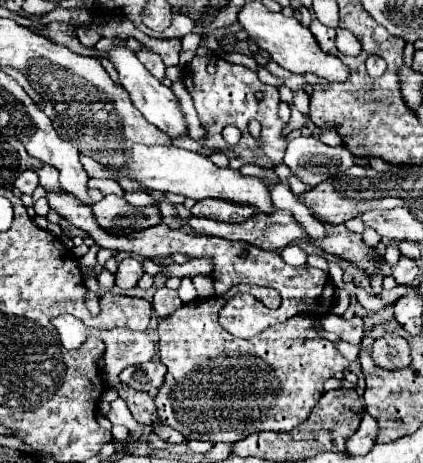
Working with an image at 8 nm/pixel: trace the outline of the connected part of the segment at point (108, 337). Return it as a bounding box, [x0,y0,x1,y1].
[96,329,154,387]

